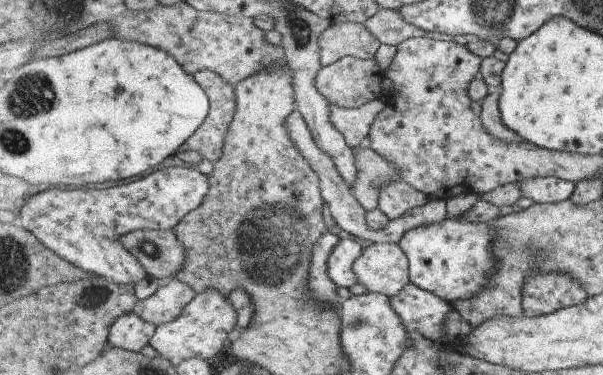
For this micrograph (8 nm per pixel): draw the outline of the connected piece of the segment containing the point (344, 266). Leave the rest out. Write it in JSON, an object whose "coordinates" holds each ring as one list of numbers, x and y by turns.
{"coordinates":[[343,239,330,254,329,274,340,287,352,287,360,283,354,264,365,252,365,248,354,239]]}

